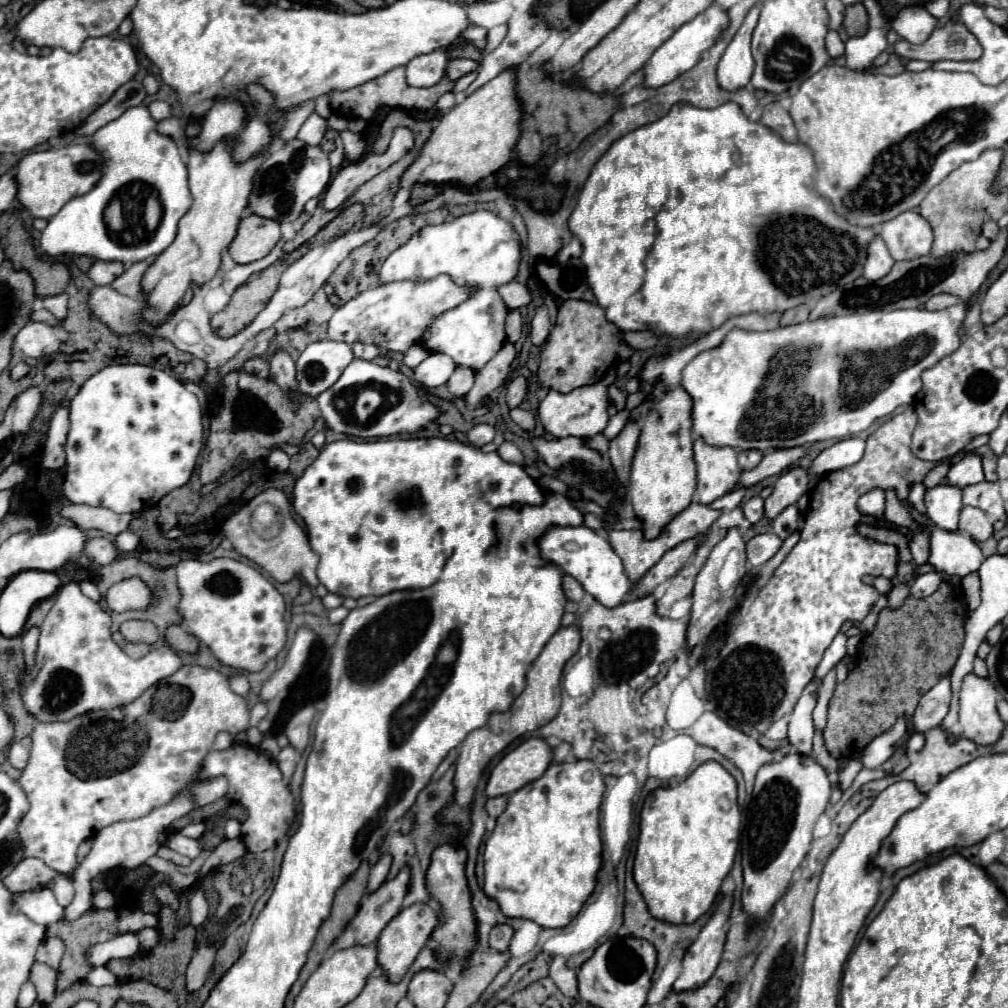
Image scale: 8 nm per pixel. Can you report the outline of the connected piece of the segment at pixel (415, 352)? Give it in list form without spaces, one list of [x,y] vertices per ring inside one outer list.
[[[414,345],[414,347],[410,347],[406,353],[404,353],[404,363],[408,365],[408,367],[418,367],[426,357],[430,355],[430,351],[424,347],[424,345]]]

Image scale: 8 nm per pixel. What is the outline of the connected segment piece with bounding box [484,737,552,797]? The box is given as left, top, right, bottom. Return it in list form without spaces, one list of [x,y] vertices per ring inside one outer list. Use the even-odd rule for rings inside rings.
[[[526,739],[516,749],[508,751],[490,771],[484,795],[510,795],[530,781],[538,779],[552,763],[552,749],[544,739]]]

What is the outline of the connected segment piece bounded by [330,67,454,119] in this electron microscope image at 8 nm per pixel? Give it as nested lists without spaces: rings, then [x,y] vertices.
[[[396,67],[390,73],[384,73],[382,77],[376,77],[374,81],[368,81],[364,85],[352,87],[348,91],[332,91],[330,93],[330,107],[334,111],[334,115],[344,117],[344,119],[370,119],[374,115],[376,109],[380,107],[392,107],[392,109],[402,109],[402,111],[410,111],[410,109],[420,109],[420,111],[428,111],[430,107],[434,107],[434,103],[438,101],[438,97],[446,91],[452,91],[452,81],[442,79],[440,83],[436,83],[434,87],[428,89],[416,89],[406,85],[406,77],[404,77],[404,67]]]

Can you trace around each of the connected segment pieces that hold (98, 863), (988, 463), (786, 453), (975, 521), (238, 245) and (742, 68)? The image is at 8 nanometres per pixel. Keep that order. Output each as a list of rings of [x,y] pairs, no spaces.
[[[184,793],[180,797],[176,797],[172,803],[158,807],[154,811],[150,811],[148,815],[140,817],[140,819],[132,819],[132,821],[118,821],[112,823],[104,829],[100,829],[92,841],[92,849],[86,855],[86,859],[78,865],[78,869],[72,875],[74,881],[74,899],[72,903],[64,909],[64,919],[66,921],[74,921],[78,917],[82,917],[88,909],[92,909],[92,879],[98,877],[104,871],[110,871],[114,867],[126,867],[126,869],[136,869],[142,863],[146,863],[148,857],[156,855],[156,851],[166,843],[168,837],[168,825],[180,817],[184,817],[186,813],[190,813],[194,809],[194,801],[190,797],[190,793]]]
[[[984,445],[984,447],[976,449],[974,453],[978,453],[978,455],[984,457],[984,473],[986,473],[985,480],[996,481],[996,479],[998,479],[998,477],[996,477],[996,455],[990,451],[990,447]]]
[[[794,447],[794,449],[782,449],[782,451],[774,451],[770,455],[764,455],[764,459],[750,471],[742,471],[738,485],[734,489],[742,489],[742,487],[750,487],[754,483],[764,481],[770,475],[778,475],[784,469],[796,465],[800,461],[800,457],[806,455],[804,447]]]
[[[962,507],[958,527],[960,531],[966,531],[976,541],[986,541],[994,533],[992,519],[978,507]]]
[[[248,215],[240,221],[238,235],[230,243],[228,253],[236,263],[252,263],[266,257],[278,239],[280,239],[278,221]]]
[[[760,5],[752,7],[750,13],[746,15],[742,27],[734,35],[732,43],[726,47],[720,63],[718,63],[718,83],[722,89],[736,91],[740,87],[746,87],[750,83],[752,71],[754,71],[754,59],[750,53],[750,39],[752,31],[758,23],[760,15]]]

